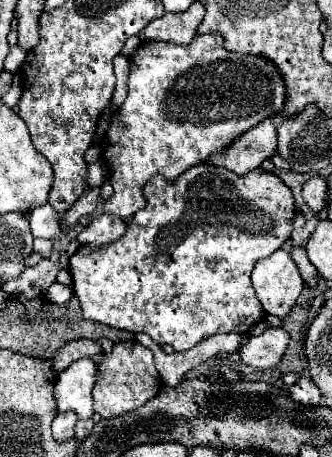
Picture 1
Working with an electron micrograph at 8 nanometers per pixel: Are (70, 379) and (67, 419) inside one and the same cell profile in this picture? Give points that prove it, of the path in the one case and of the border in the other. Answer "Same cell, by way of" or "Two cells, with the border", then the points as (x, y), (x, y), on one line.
Two cells, with the border (58, 412), (67, 412), (67, 410), (71, 409), (77, 413), (77, 416), (80, 419)

